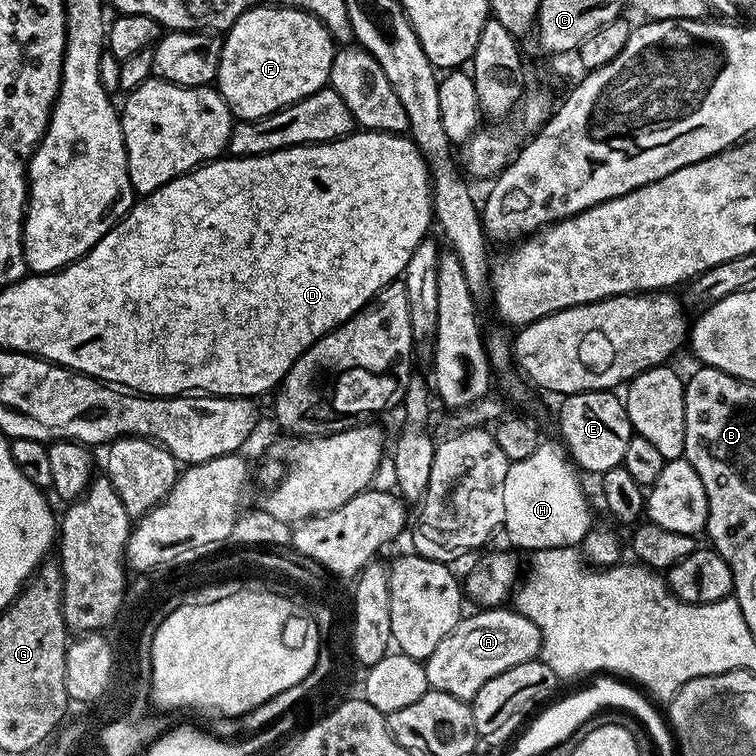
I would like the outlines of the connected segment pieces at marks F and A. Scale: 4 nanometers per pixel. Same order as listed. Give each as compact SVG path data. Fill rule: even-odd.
M279 6L251 8L238 18L238 22L234 22L234 26L228 28L223 37L222 58L214 84L233 117L257 120L325 87L329 83L332 59L335 58L336 51L326 26L322 26L322 22L318 22L318 18L314 18L309 12L303 12L301 8Z
M501 606L476 610L473 616L461 618L454 630L434 646L434 654L423 661L423 666L429 689L454 694L454 698L470 702L490 678L498 678L498 674L510 670L510 666L530 662L539 655L538 626L511 607Z

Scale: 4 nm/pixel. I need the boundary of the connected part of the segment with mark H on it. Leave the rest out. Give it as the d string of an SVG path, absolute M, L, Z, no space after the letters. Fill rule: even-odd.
M541 442L538 450L530 454L530 458L513 460L506 474L505 504L506 514L503 531L508 531L508 540L513 549L528 548L529 553L540 552L543 548L570 548L579 545L586 538L588 529L593 527L594 513L588 505L584 493L584 484L579 480L573 461L566 455L559 443Z

